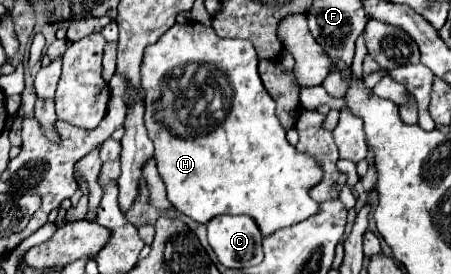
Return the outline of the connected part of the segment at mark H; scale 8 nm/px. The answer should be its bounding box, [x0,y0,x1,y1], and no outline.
[142,21,324,237]

